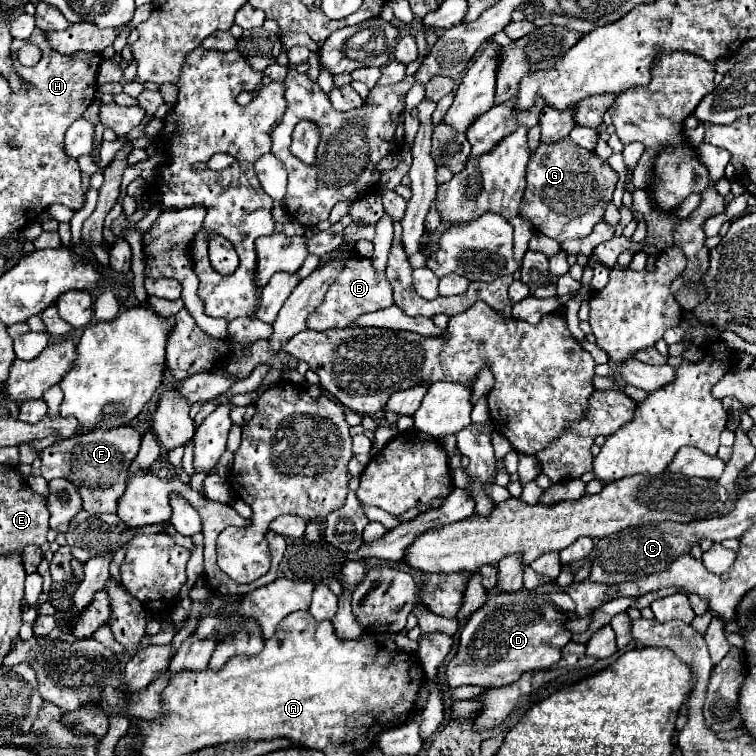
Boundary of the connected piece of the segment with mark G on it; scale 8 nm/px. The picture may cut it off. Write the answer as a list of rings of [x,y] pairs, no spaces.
[[[557,140],[557,144],[539,142],[527,166],[527,188],[519,214],[527,218],[537,232],[557,242],[567,238],[585,238],[593,232],[593,226],[603,220],[617,182],[619,176],[607,160],[601,160],[595,152],[573,144],[573,140]]]

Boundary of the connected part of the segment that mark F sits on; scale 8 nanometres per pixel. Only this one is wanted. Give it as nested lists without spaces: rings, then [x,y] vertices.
[[[131,426],[113,428],[109,432],[93,430],[85,434],[77,434],[73,438],[59,440],[57,444],[45,448],[39,458],[43,462],[43,478],[49,482],[53,478],[65,480],[99,480],[99,488],[91,488],[87,484],[79,484],[77,490],[83,500],[83,510],[89,514],[115,512],[117,500],[121,492],[125,492],[125,484],[129,478],[129,466],[137,456],[141,446],[141,434]]]

